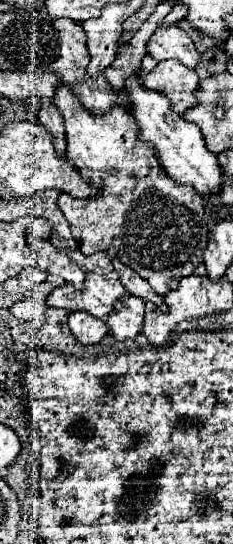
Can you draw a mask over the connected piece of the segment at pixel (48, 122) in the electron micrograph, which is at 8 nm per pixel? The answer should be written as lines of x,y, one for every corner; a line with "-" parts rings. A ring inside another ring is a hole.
53,104
49,106
43,106
43,110
39,112
39,122
49,128
49,134
55,136
55,148
57,148
57,154
63,156
65,152
65,126
63,126
63,120
59,116
59,112
55,110

